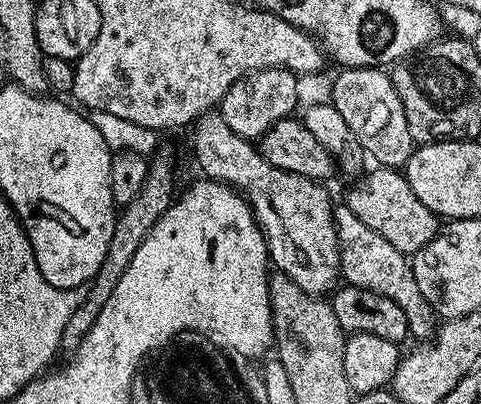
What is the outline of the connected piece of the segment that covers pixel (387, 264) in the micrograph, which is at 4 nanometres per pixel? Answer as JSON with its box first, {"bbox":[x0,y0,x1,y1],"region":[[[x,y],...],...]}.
{"bbox":[337,212,439,339],"region":[[[352,212],[346,215],[345,222],[343,220],[338,225],[337,236],[343,243],[339,256],[345,272],[344,281],[348,285],[375,292],[379,296],[387,296],[392,302],[399,304],[399,308],[403,308],[403,316],[407,316],[409,333],[414,339],[432,339],[439,330],[439,316],[431,308],[431,304],[427,304],[423,292],[419,292],[419,284],[415,284],[410,259],[401,254],[395,248],[395,244],[387,244],[387,240],[383,240],[379,232],[367,228],[367,224],[363,224],[363,220],[359,220],[359,216]]]}

